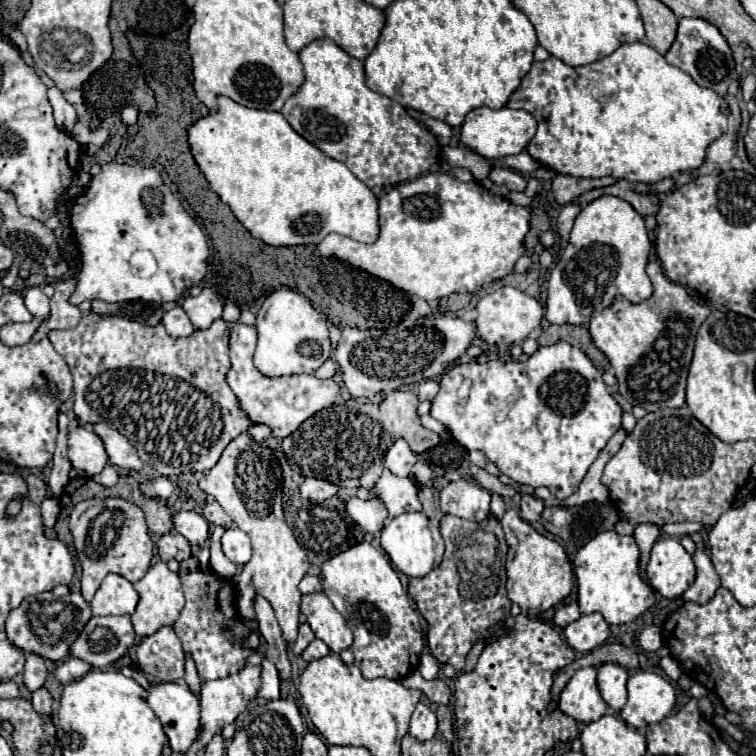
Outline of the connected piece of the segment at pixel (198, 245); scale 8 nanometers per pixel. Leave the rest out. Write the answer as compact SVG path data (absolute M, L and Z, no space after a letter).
M104 164L86 188L86 192L72 206L72 228L82 256L82 272L78 286L70 296L70 302L78 306L90 298L102 298L104 302L130 302L144 300L164 304L178 300L184 288L192 288L202 282L208 270L210 246L206 234L198 222L186 212L178 196L164 184L160 172L147 166L128 164Z

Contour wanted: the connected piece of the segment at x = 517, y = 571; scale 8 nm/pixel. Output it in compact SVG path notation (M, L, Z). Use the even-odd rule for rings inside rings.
M514 508L506 510L500 524L504 528L506 542L510 546L508 562L506 562L508 598L522 608L524 616L538 616L550 610L552 606L560 604L572 592L572 586L574 586L572 564L564 548L556 540L550 540L538 534L530 524L526 524L520 518L520 514Z

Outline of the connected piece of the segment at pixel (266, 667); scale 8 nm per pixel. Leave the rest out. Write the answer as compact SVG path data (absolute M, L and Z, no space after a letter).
M264 658L262 662L262 686L260 686L258 696L264 700L280 698L280 676L278 676L276 666L268 658Z

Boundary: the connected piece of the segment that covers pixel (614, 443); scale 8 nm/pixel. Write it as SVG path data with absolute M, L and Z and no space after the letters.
M620 428L606 444L606 448L598 454L598 458L594 460L594 464L590 466L588 474L584 476L580 488L576 494L572 494L570 498L562 500L562 506L576 506L576 504L586 504L586 502L610 502L610 490L608 486L602 484L602 472L604 466L608 464L608 460L620 450L624 438L628 436L628 432L624 428Z

